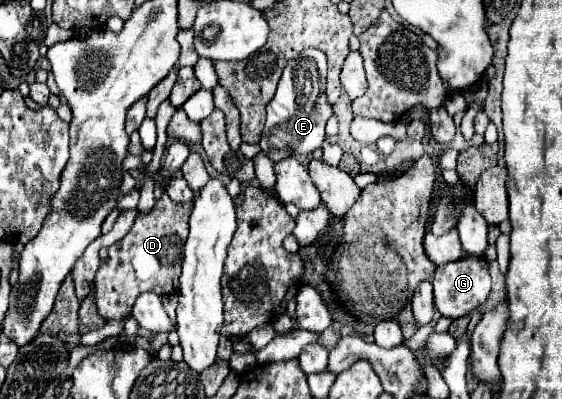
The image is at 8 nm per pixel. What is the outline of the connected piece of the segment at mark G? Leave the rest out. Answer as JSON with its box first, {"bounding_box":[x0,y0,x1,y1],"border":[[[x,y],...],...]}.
{"bounding_box":[434,257,490,319],"border":[[[466,257],[456,263],[446,263],[436,269],[434,279],[434,301],[436,309],[450,319],[458,319],[480,307],[490,293],[490,273],[488,273],[488,263],[480,257]]]}

